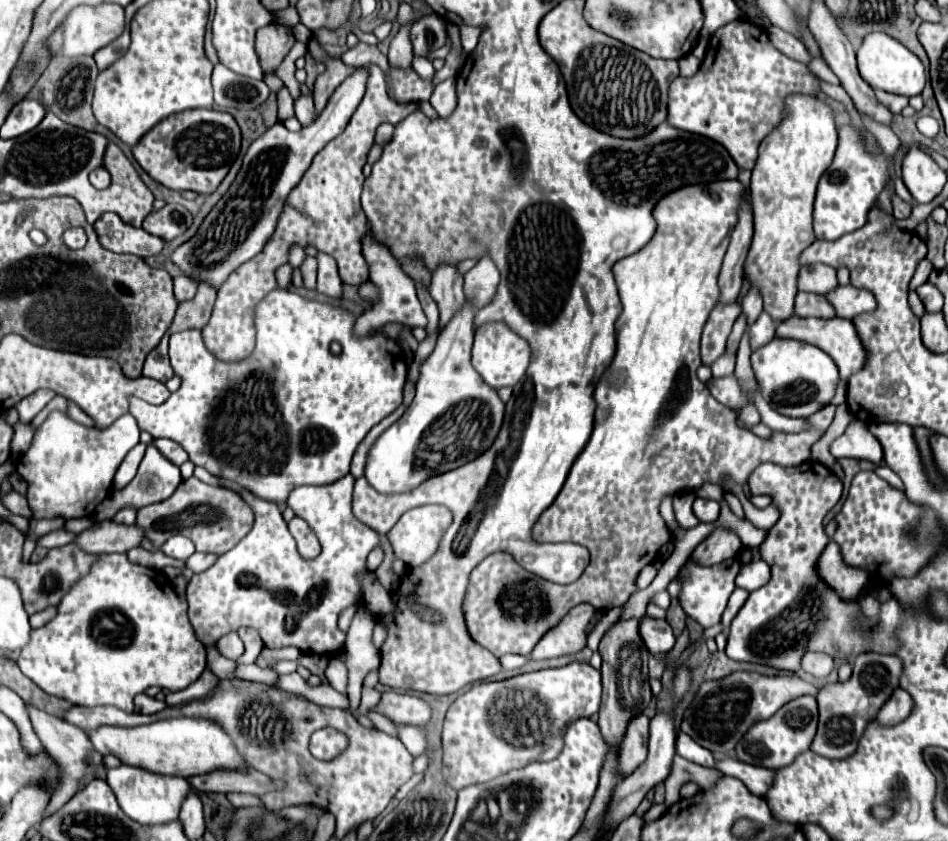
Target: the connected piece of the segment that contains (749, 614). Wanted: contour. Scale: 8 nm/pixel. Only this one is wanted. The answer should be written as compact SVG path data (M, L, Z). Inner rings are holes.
M806 461L792 469L784 469L774 463L760 463L748 477L748 487L752 495L770 495L772 505L776 505L780 511L780 519L768 529L766 539L760 545L760 557L770 565L772 579L768 581L768 585L752 591L746 603L742 605L742 609L738 611L738 615L732 619L726 655L734 661L750 661L750 663L762 663L784 671L798 671L800 655L804 655L804 651L822 651L832 657L840 657L844 661L864 651L876 651L886 655L894 653L898 649L898 639L894 631L896 625L900 625L902 621L902 609L898 601L892 597L890 601L882 603L880 619L870 621L862 615L860 605L846 605L840 597L836 597L836 593L828 585L824 585L824 581L820 581L816 573L816 559L826 547L826 543L830 541L824 535L822 521L826 513L840 501L842 481L836 479L836 475L828 471L828 467L824 467L822 463L818 463L818 471L816 471L816 463L812 465L812 461ZM854 617L858 617L862 625L856 623Z

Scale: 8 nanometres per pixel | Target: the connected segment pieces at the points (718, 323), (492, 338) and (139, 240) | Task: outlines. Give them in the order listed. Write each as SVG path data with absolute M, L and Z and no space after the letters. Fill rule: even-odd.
M737 302L726 305L717 304L712 309L702 333L702 349L700 349L702 365L712 365L724 353L726 339L739 315L740 307Z
M488 323L486 327L478 329L474 339L474 349L472 349L472 367L482 375L482 379L492 389L514 387L522 379L528 367L528 359L530 359L528 343L524 343L524 339L518 339L514 331L508 331L504 323Z
M106 213L104 217L100 217L94 223L94 229L98 233L102 247L114 253L132 253L138 257L150 257L158 255L164 247L162 239L156 239L156 235L150 235L144 229L124 223L114 213Z

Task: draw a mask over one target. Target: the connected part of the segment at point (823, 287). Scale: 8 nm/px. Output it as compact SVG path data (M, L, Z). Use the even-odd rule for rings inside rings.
M820 263L804 265L804 267L800 269L800 273L798 273L798 289L800 289L800 291L826 295L826 293L832 291L834 287L838 287L836 269L832 269L832 267L828 267L828 265L820 265Z

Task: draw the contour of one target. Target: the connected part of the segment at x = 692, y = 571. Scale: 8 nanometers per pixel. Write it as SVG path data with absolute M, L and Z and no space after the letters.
M736 557L726 559L724 563L718 563L718 565L712 565L712 567L700 565L696 561L690 563L690 559L688 559L684 563L684 567L680 569L680 573L678 573L678 579L682 583L678 601L680 601L680 607L684 609L684 613L688 617L692 617L694 621L698 621L702 627L716 625L720 621L720 617L722 617L722 611L724 611L724 607L728 603L728 597L736 589L734 579L736 579L738 571L740 571L740 561Z

